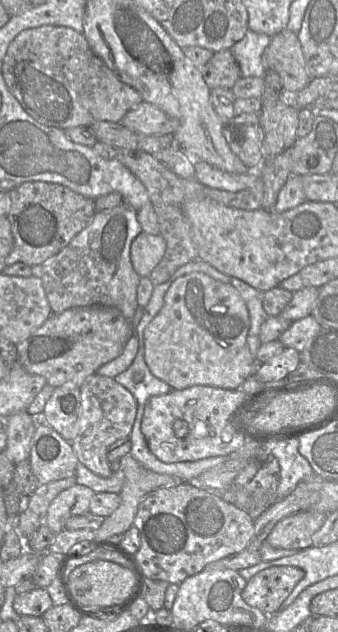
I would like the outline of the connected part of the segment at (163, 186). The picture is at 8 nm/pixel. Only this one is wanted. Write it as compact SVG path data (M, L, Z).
M116 149L116 158L127 167L147 189L150 201L157 214L160 235L166 242L165 254L149 276L154 286L167 282L178 268L198 257L197 249L192 239L191 225L183 211L183 205L186 201L207 199L227 207L242 210L258 210L262 208L264 185L260 177L257 183L251 188L239 192L228 192L207 187L195 178L186 179L179 177L156 160L152 154L144 150Z

